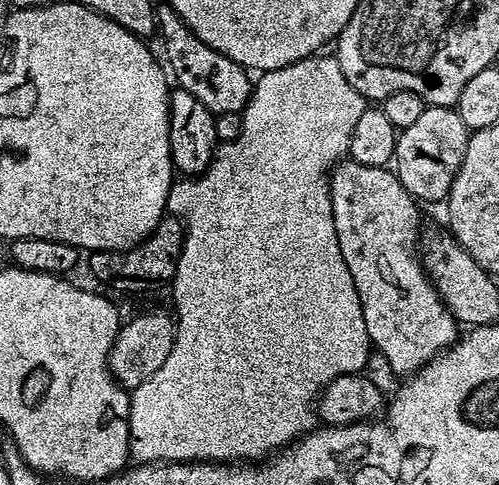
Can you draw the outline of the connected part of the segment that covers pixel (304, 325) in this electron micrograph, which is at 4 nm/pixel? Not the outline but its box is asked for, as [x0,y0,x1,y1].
[128,54,373,464]

